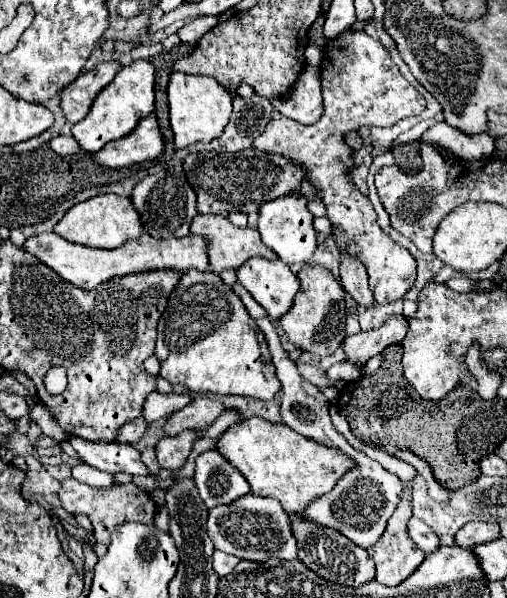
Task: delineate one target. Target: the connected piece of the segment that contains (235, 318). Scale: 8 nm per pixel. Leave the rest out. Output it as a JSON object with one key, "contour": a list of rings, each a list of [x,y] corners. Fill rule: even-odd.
{"contour":[[[189,270],[181,274],[181,280],[177,282],[177,286],[169,296],[169,304],[161,314],[157,332],[159,334],[157,334],[155,356],[161,362],[159,374],[171,384],[181,384],[191,392],[211,392],[221,396],[237,394],[261,400],[271,400],[281,388],[261,328],[255,326],[253,318],[249,318],[239,296],[233,294],[233,290],[213,272]]]}

